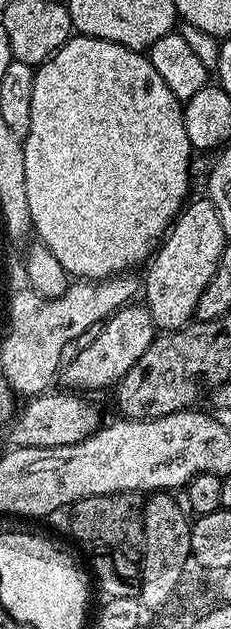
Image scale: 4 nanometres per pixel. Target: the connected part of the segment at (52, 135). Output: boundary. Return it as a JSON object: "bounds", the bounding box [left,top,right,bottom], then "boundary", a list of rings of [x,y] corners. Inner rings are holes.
{"bounds":[23,35,194,280],"boundary":[[[73,35],[71,40],[67,40],[59,50],[52,55],[49,60],[44,61],[35,69],[36,77],[34,78],[34,94],[30,98],[30,130],[28,135],[23,137],[24,157],[26,158],[26,198],[30,202],[30,218],[32,226],[39,243],[45,244],[50,250],[50,254],[54,254],[54,258],[58,258],[58,262],[62,262],[62,266],[68,271],[69,277],[79,278],[81,280],[105,280],[107,276],[119,276],[127,273],[129,270],[136,270],[136,267],[143,265],[155,253],[159,243],[164,239],[169,228],[172,227],[173,220],[180,215],[188,196],[188,167],[192,164],[192,156],[194,157],[194,149],[190,146],[190,138],[186,138],[186,122],[184,121],[184,105],[181,100],[174,94],[170,94],[170,86],[166,86],[166,82],[162,82],[158,70],[154,70],[154,66],[149,62],[144,52],[135,52],[121,44],[114,42],[106,42],[102,38],[94,38],[93,36]]]}

